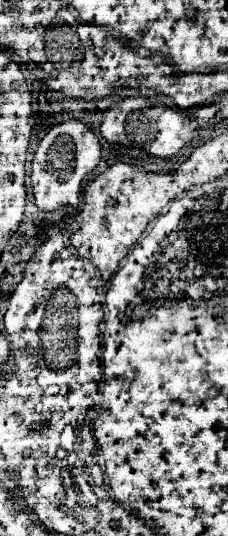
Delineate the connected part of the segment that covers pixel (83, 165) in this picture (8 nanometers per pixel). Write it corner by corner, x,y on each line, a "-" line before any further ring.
70,119
50,127
50,131
40,141
32,159
30,179
32,179
32,193
38,209
54,211
66,205
76,207
80,199
82,181
90,171
96,169
96,165
100,163
100,155
102,155
102,147
98,135
92,133
88,125
84,125
82,121

